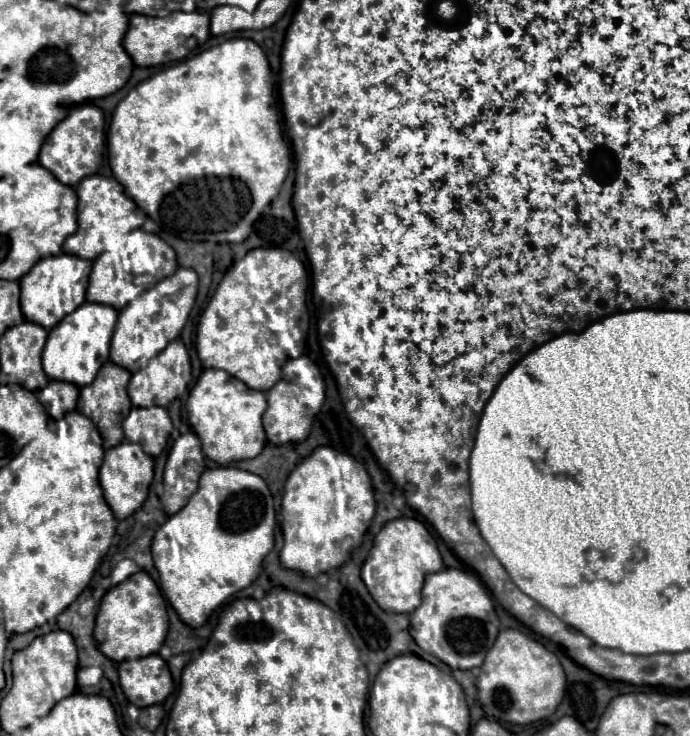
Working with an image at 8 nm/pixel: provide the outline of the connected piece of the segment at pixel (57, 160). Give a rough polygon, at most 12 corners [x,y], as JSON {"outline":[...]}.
{"outline":[[76,105],[40,149],[70,187],[100,167],[104,113]]}

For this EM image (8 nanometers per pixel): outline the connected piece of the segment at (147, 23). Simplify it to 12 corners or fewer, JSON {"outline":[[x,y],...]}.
{"outline":[[208,13],[130,15],[124,49],[136,67],[168,65],[204,43]]}

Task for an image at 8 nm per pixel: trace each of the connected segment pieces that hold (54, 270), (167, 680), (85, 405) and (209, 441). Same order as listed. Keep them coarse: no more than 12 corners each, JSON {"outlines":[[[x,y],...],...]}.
{"outlines":[[[46,257],[20,279],[26,321],[52,329],[86,301],[92,263]],[[160,655],[122,661],[124,695],[158,705],[174,689]],[[108,361],[80,389],[76,409],[94,421],[104,449],[124,439],[130,373]],[[206,369],[186,409],[220,465],[266,445],[266,395]]]}

